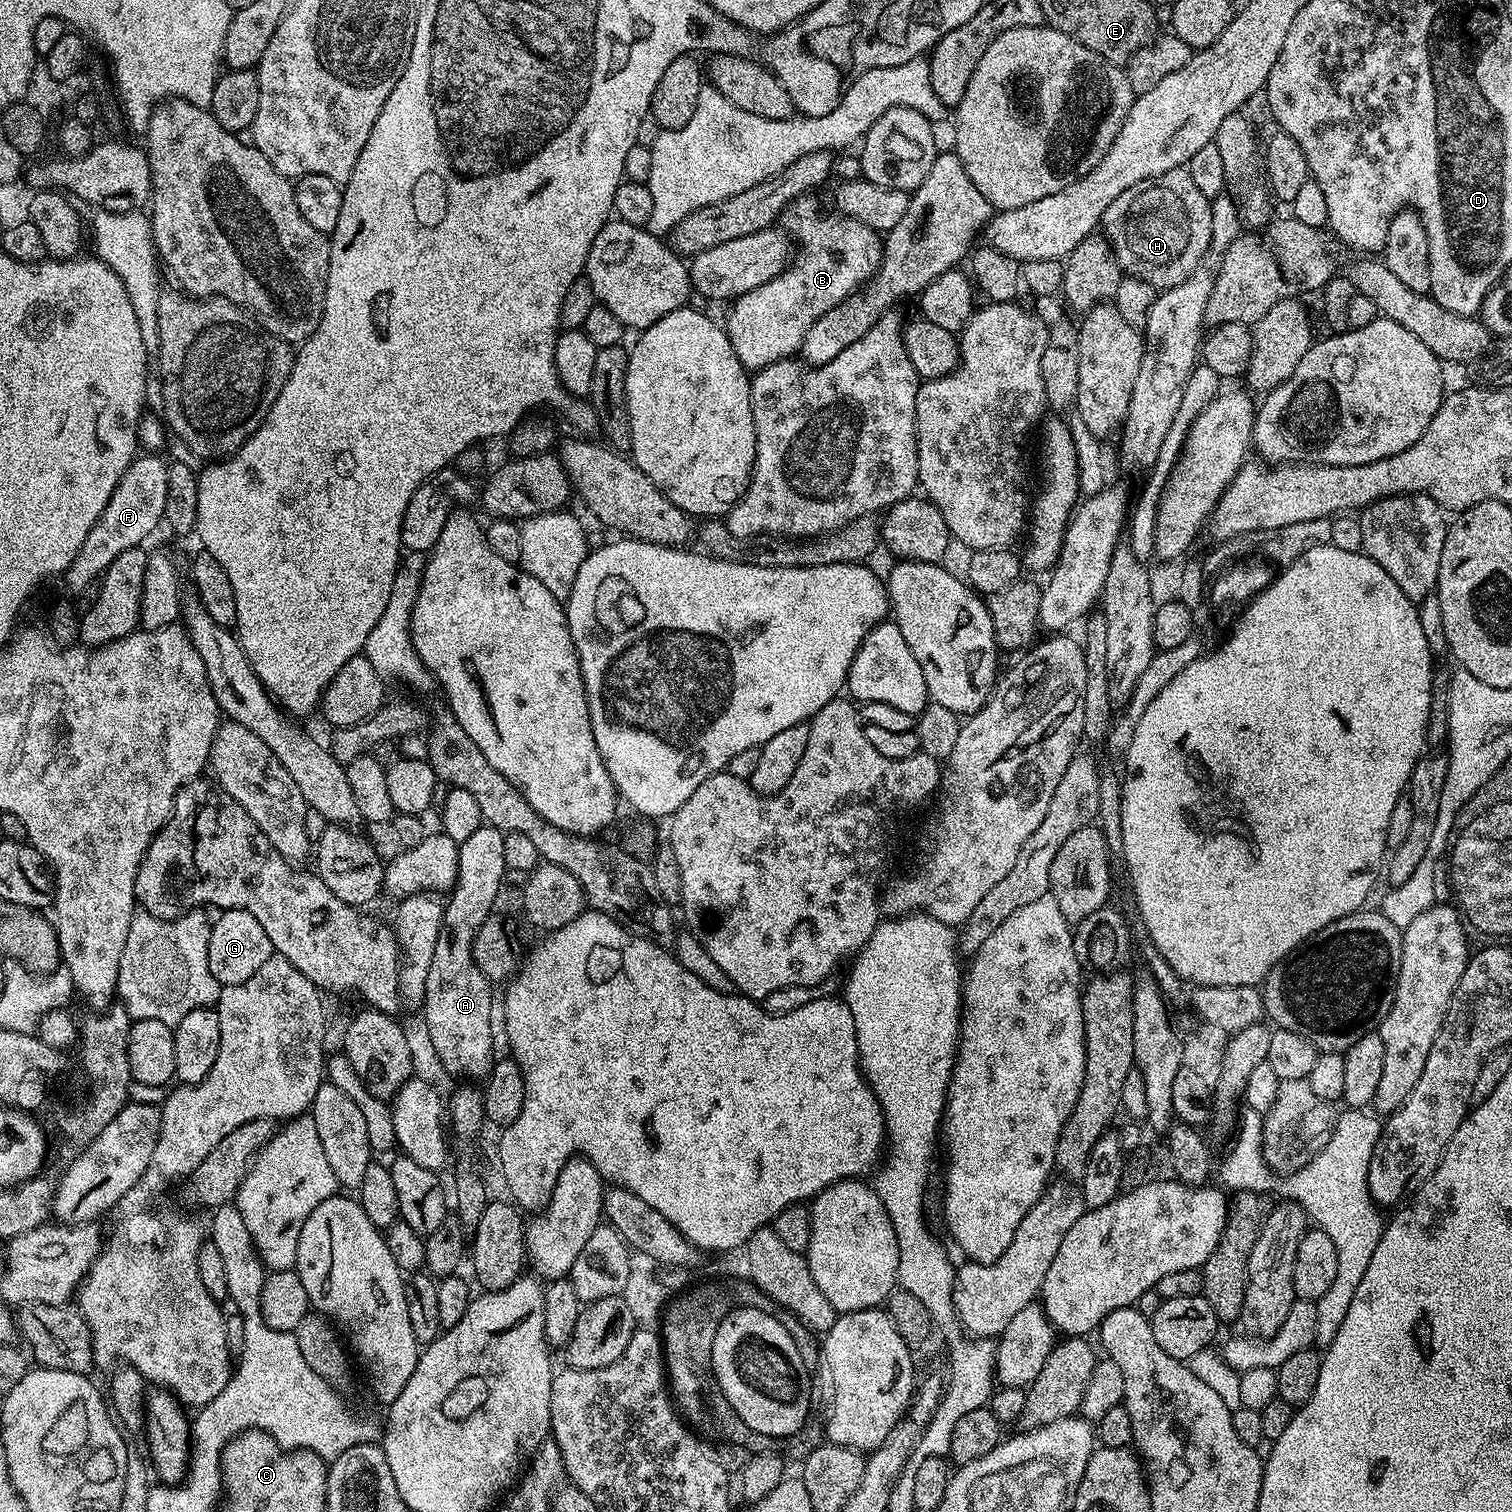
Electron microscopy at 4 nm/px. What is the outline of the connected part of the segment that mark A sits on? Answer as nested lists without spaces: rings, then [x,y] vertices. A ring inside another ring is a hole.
[[[481,826],[478,830],[474,830],[474,834],[470,834],[470,838],[466,838],[466,842],[458,845],[456,885],[450,889],[450,895],[444,905],[444,917],[442,926],[438,930],[438,942],[434,942],[434,959],[430,962],[430,975],[426,978],[426,998],[422,1015],[424,1015],[424,1024],[428,1027],[428,1040],[432,1043],[441,1066],[446,1071],[460,1076],[456,1078],[487,1077],[494,1063],[494,1055],[492,1056],[492,988],[494,984],[486,978],[486,974],[482,974],[482,970],[478,970],[474,962],[472,943],[482,922],[486,922],[495,909],[492,907],[500,896],[500,887],[503,886],[504,876],[506,877],[508,872],[506,857],[502,854],[503,842],[504,833],[500,829]]]

